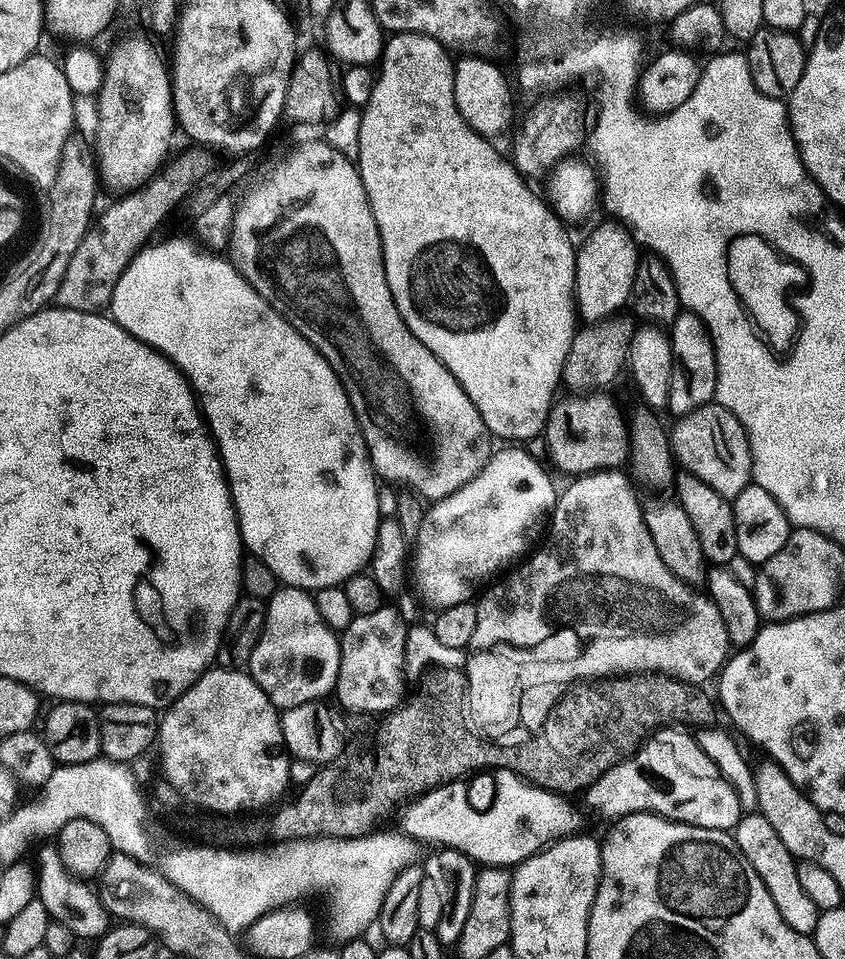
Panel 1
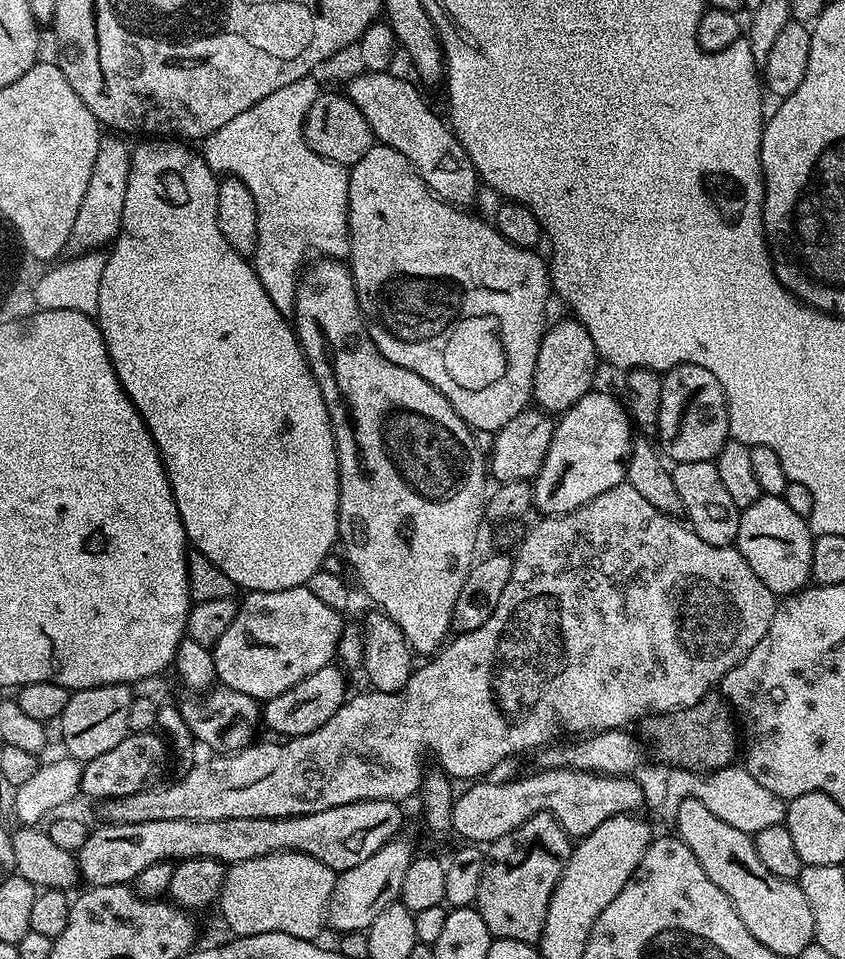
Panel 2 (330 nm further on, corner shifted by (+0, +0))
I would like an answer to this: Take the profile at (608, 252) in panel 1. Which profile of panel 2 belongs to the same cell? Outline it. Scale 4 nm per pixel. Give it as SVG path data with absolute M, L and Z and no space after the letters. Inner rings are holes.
M567 319L558 321L553 328L551 325L545 331L532 379L532 400L540 403L537 405L549 414L567 412L570 406L578 402L578 398L594 388L592 379L596 376L596 364L598 365L594 338L590 338L586 326L582 326L579 320Z

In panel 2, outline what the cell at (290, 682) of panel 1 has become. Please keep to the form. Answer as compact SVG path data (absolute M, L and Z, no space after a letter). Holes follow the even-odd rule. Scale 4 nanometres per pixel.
M307 586L273 592L248 592L245 597L244 601L239 601L234 622L230 622L226 634L218 638L216 647L212 649L216 679L223 687L250 694L250 698L263 702L290 690L290 686L302 682L302 678L310 678L314 670L322 670L322 666L333 663L342 631L341 613L330 610L330 606L314 598Z

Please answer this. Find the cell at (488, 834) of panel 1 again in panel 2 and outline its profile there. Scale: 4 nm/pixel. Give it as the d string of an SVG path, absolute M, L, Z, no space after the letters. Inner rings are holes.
M363 800L362 802L354 802L346 806L334 806L330 810L322 810L314 814L306 814L305 816L279 816L276 820L270 818L218 818L217 820L155 820L154 822L134 822L133 824L109 824L101 823L101 828L93 827L88 833L86 842L81 846L78 853L78 867L80 870L80 880L85 885L97 888L98 886L114 886L115 884L131 885L135 881L138 874L142 874L142 870L146 870L146 866L154 866L158 862L167 860L169 862L179 862L189 860L190 858L210 858L211 860L219 860L225 866L233 864L241 864L247 860L252 860L255 856L269 856L275 852L301 852L307 856L313 856L318 862L322 862L326 866L330 866L337 873L345 872L347 868L358 866L358 862L366 862L366 858L370 858L382 846L386 846L388 840L395 840L401 835L400 827L404 824L404 812L399 803L395 800Z

